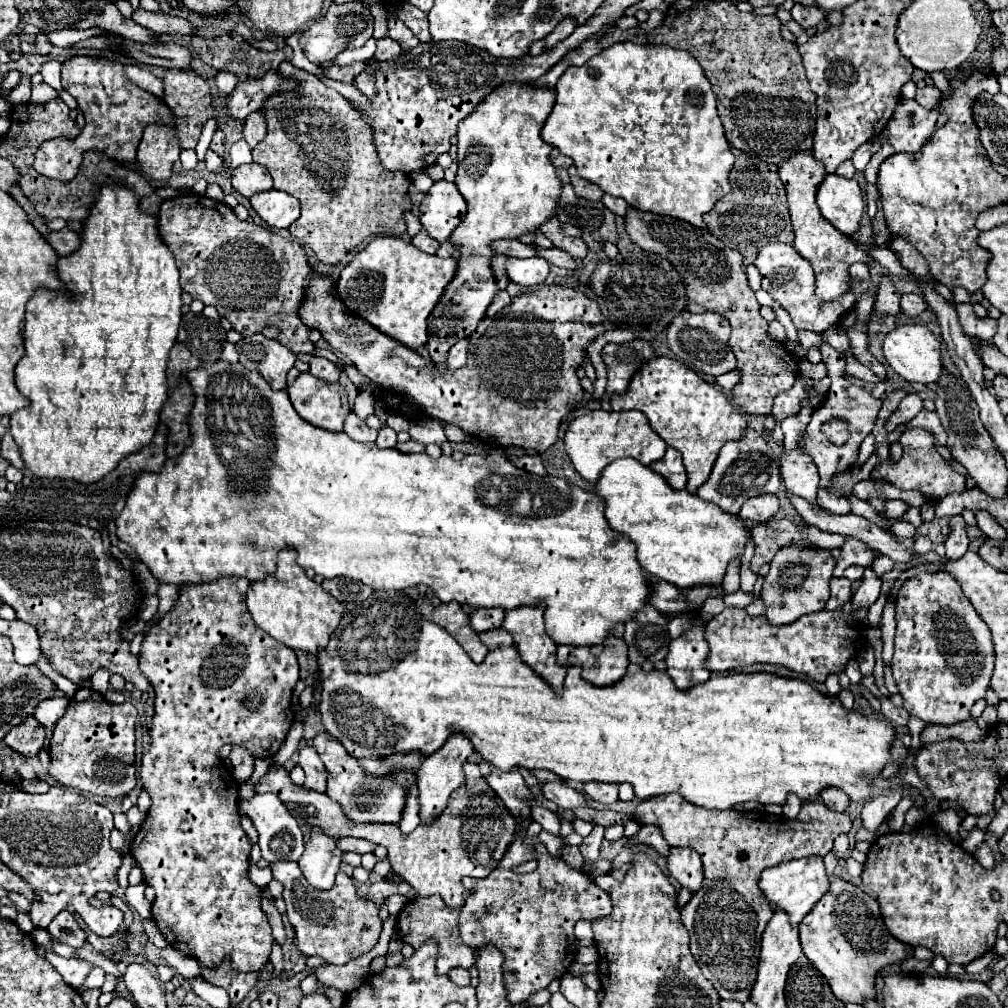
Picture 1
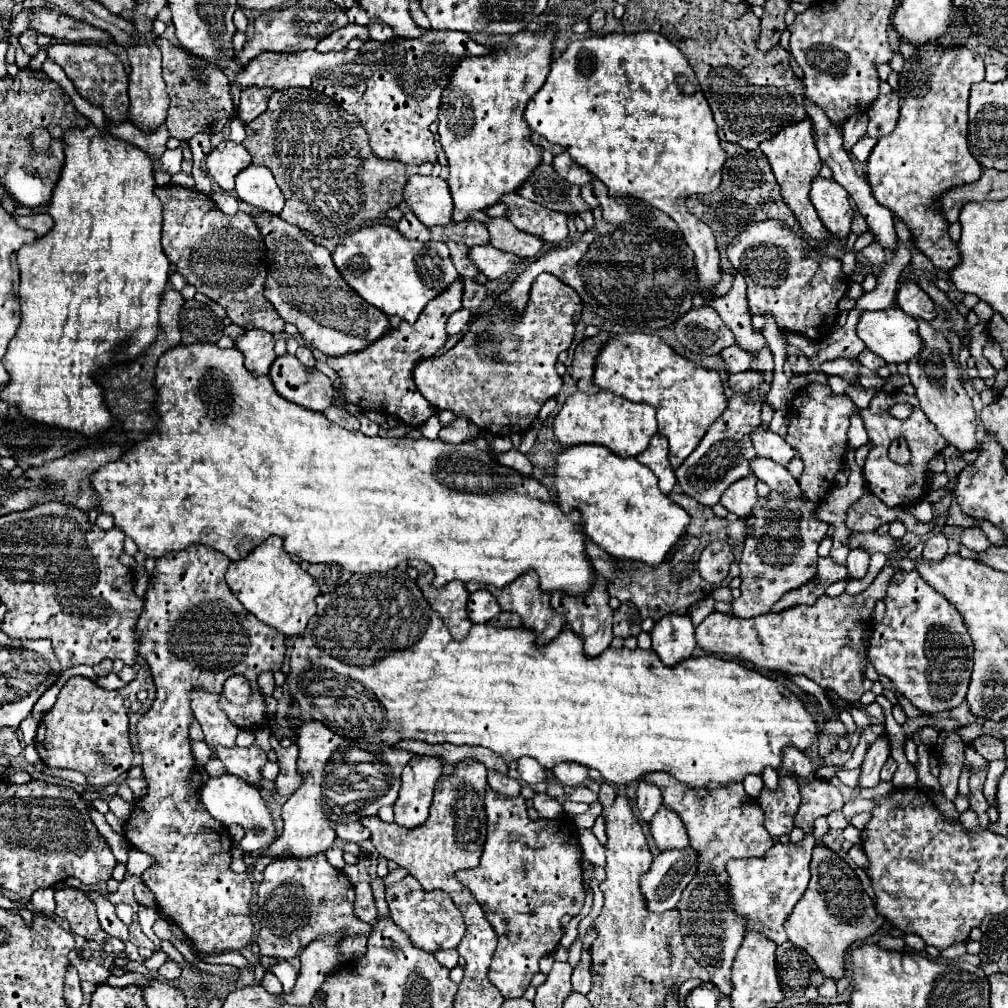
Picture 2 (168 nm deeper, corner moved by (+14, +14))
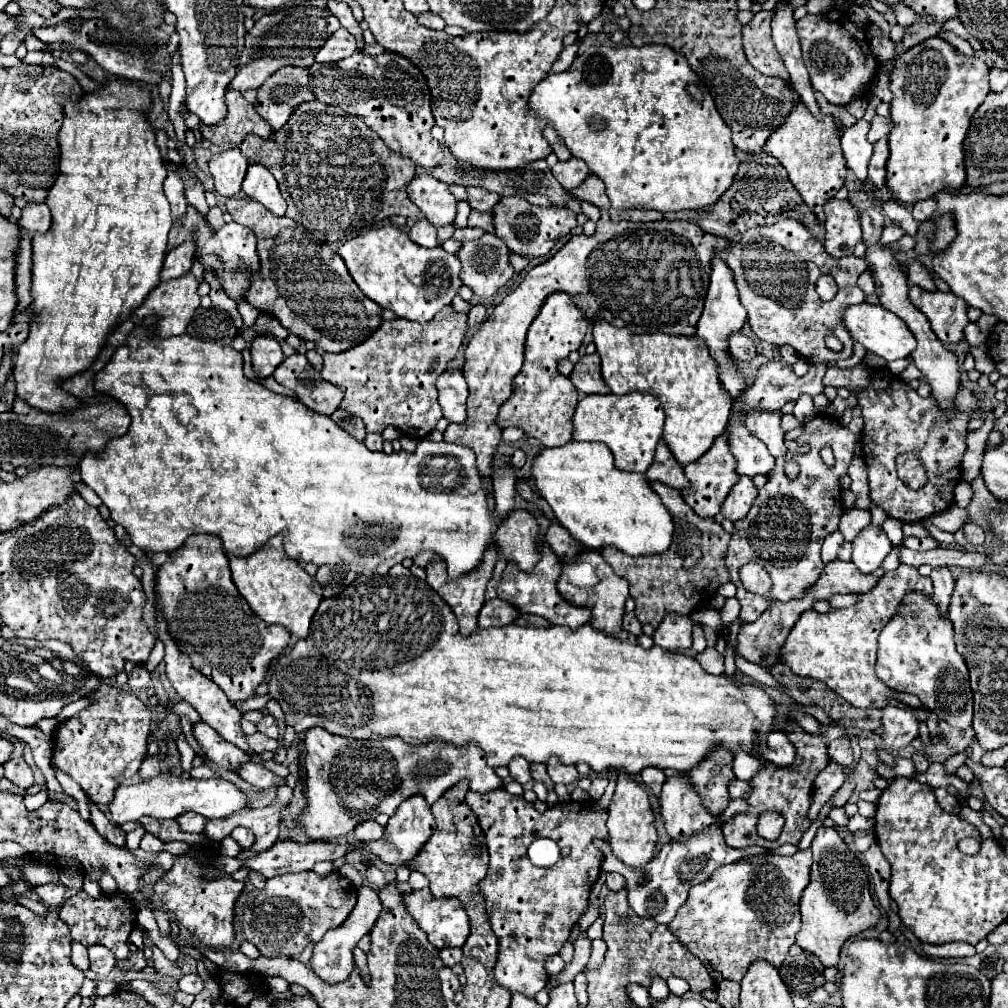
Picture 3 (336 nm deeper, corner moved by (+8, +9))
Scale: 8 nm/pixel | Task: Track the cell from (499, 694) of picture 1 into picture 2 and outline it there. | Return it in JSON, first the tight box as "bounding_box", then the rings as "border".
{"bounding_box":[285,570,817,788],"border":[[[389,570],[389,572],[373,572],[373,574],[353,574],[343,586],[335,588],[329,594],[317,596],[317,612],[309,620],[305,634],[297,636],[291,658],[289,670],[285,672],[287,690],[307,712],[313,720],[319,720],[329,730],[357,742],[371,742],[371,744],[397,744],[399,740],[425,740],[429,744],[455,744],[455,746],[483,746],[499,754],[507,764],[519,760],[523,756],[535,758],[543,768],[551,770],[559,762],[579,762],[587,768],[595,768],[603,774],[603,778],[611,784],[627,784],[633,780],[643,778],[649,772],[667,772],[675,776],[679,782],[689,784],[693,788],[717,788],[731,782],[743,780],[747,774],[761,774],[765,766],[779,768],[781,766],[781,752],[785,746],[795,746],[801,752],[807,752],[817,742],[817,724],[811,720],[811,714],[805,710],[805,702],[793,696],[787,688],[777,684],[777,680],[765,678],[755,670],[745,668],[735,660],[727,660],[713,654],[695,654],[681,664],[669,668],[665,666],[653,650],[615,650],[607,648],[597,658],[587,658],[583,652],[583,640],[569,628],[563,628],[557,638],[549,644],[537,646],[535,634],[529,628],[495,628],[491,624],[473,626],[467,638],[455,642],[445,626],[443,618],[427,604],[421,590],[417,588],[415,580],[403,570]]]}

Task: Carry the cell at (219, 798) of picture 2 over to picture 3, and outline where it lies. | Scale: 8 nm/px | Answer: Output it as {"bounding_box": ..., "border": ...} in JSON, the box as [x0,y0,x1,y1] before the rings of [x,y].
{"bounding_box":[109,773,249,825],"border":[[[161,773],[159,777],[147,781],[147,783],[135,783],[127,787],[115,789],[115,799],[109,805],[113,813],[113,821],[117,825],[123,825],[127,821],[139,821],[143,815],[151,815],[155,819],[169,819],[179,817],[185,811],[195,811],[207,819],[227,819],[229,815],[249,807],[247,795],[243,795],[241,789],[237,789],[233,783],[225,779],[187,779],[181,781],[179,777],[169,777],[167,773]]]}

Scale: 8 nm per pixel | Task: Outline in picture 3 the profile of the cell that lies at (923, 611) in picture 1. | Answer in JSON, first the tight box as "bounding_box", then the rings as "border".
{"bounding_box":[875,593,973,729],"border":[[[907,593],[899,605],[899,613],[891,617],[891,621],[883,627],[879,635],[879,651],[877,651],[877,665],[875,665],[877,677],[899,693],[913,693],[921,699],[923,707],[933,711],[939,719],[947,721],[949,725],[957,729],[971,727],[973,719],[973,693],[969,687],[969,669],[961,653],[957,653],[955,645],[955,631],[947,615],[939,613],[939,605],[933,601],[933,597],[927,597],[923,593]]]}

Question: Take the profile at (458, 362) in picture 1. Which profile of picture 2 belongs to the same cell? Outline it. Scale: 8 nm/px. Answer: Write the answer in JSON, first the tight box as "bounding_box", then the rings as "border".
{"bounding_box":[447,308,471,336],"border":[[[465,308],[457,310],[457,312],[451,314],[449,320],[447,320],[447,334],[449,334],[449,336],[459,334],[469,320],[471,320],[471,310],[465,310]]]}

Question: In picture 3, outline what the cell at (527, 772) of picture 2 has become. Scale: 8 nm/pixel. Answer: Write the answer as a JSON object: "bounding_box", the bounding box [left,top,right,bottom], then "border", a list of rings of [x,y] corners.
{"bounding_box":[509,757,533,785],"border":[[[515,757],[515,761],[511,761],[509,771],[511,771],[511,777],[515,781],[519,781],[521,785],[533,781],[533,777],[531,777],[531,763],[527,759],[523,759],[523,757]]]}

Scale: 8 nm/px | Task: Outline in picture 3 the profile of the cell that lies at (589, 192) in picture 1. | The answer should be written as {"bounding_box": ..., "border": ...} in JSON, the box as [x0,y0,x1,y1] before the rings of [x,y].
{"bounding_box":[551,157,589,189],"border":[[[571,157],[569,161],[559,161],[551,171],[565,189],[579,187],[589,177],[587,165],[577,157]]]}

